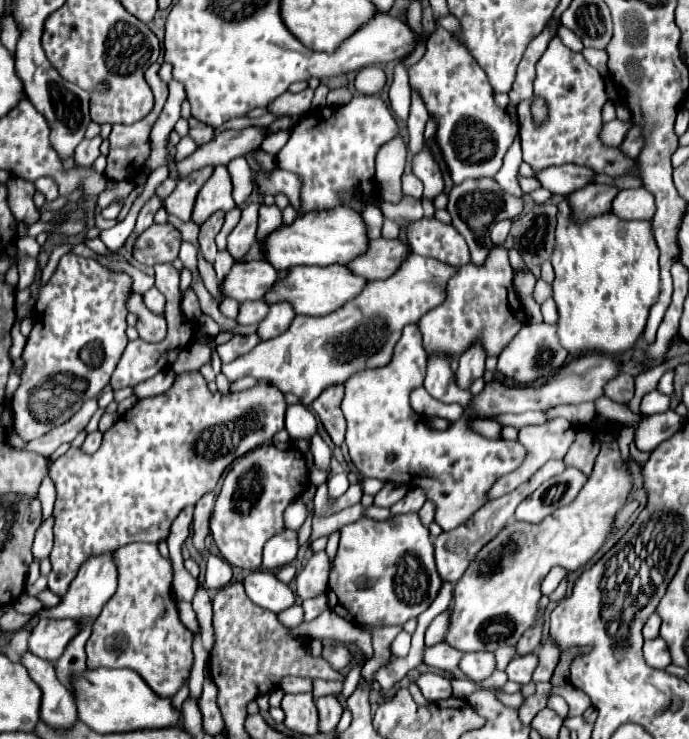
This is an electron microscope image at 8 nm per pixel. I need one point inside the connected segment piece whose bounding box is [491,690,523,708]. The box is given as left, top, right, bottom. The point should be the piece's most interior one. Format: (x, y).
(514, 700)

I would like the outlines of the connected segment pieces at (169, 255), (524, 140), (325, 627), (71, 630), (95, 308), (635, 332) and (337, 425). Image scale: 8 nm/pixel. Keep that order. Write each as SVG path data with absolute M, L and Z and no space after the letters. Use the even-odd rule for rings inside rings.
M153 224L135 240L133 256L145 266L173 262L179 254L181 242L181 232L173 224Z
M553 36L549 48L537 62L535 96L541 96L547 104L547 118L543 120L543 124L535 124L531 114L531 100L523 100L517 106L523 160L535 172L559 164L577 164L587 166L595 172L603 172L611 178L621 178L625 174L639 176L637 160L623 156L621 148L605 146L599 138L599 132L603 128L601 108L607 102L601 74L593 66L589 66L581 54L565 48L559 36Z
M325 610L321 616L317 616L311 622L305 622L291 630L293 635L308 635L319 640L335 640L345 644L355 644L359 650L363 650L365 658L373 656L371 648L371 636L357 628L357 624L337 616L333 610Z
M69 618L39 620L31 632L29 650L35 656L53 662L65 652L69 640L73 640L73 636L77 636L79 630L81 630L81 624Z
M65 254L49 282L41 288L35 310L33 310L33 330L27 338L23 350L23 372L21 384L13 394L11 410L13 410L13 432L29 442L47 434L49 430L65 424L89 398L97 398L101 390L109 384L109 378L127 346L127 300L131 296L131 278L125 272L111 270L97 260ZM85 348L85 356L79 358L79 352Z
M569 200L559 202L557 212L557 230L555 230L555 250L551 256L555 280L553 280L553 298L559 308L559 328L557 336L561 346L577 356L585 350L619 354L629 350L645 330L649 308L659 296L659 252L653 240L651 222L647 220L621 220L613 212L605 212L595 218L577 222L571 218Z
M331 386L311 404L313 412L319 416L321 424L325 426L335 446L341 446L345 440L345 418L341 412L341 400L343 400L343 388Z

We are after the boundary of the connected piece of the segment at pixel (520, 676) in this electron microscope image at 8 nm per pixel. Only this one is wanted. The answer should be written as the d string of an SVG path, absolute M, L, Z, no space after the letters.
M527 654L527 656L513 658L505 672L507 672L509 680L519 682L519 684L529 684L535 666L537 666L537 656L535 654Z

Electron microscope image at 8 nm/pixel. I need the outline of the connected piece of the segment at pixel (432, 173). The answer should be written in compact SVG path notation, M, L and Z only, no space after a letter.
M427 146L421 148L421 152L417 152L411 160L411 172L423 182L425 192L423 198L431 200L443 192L443 174L441 174L441 166L435 162L435 156L431 154L431 150Z

